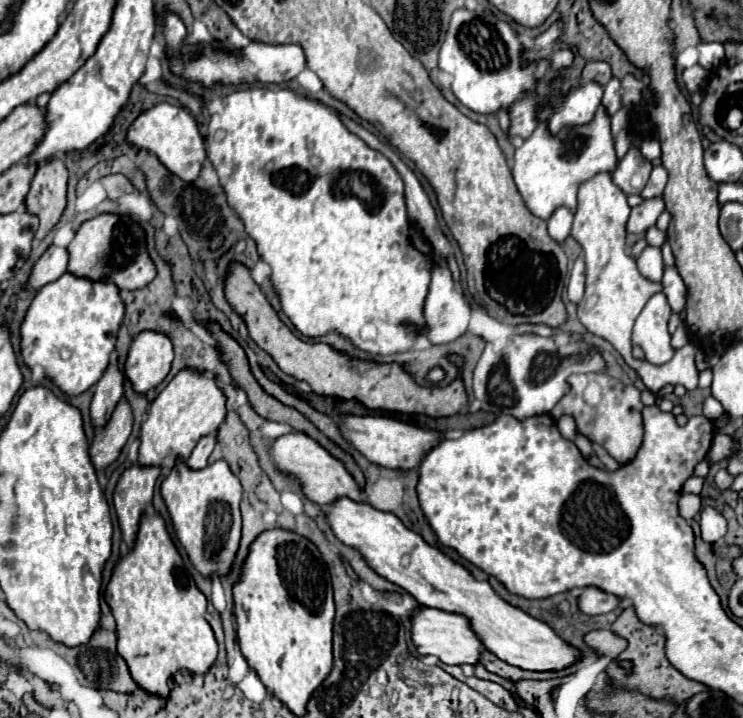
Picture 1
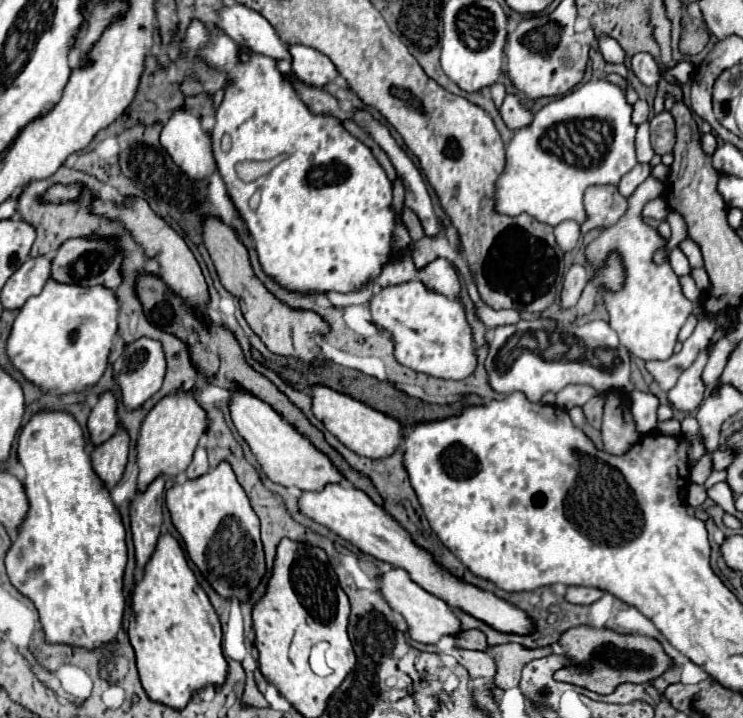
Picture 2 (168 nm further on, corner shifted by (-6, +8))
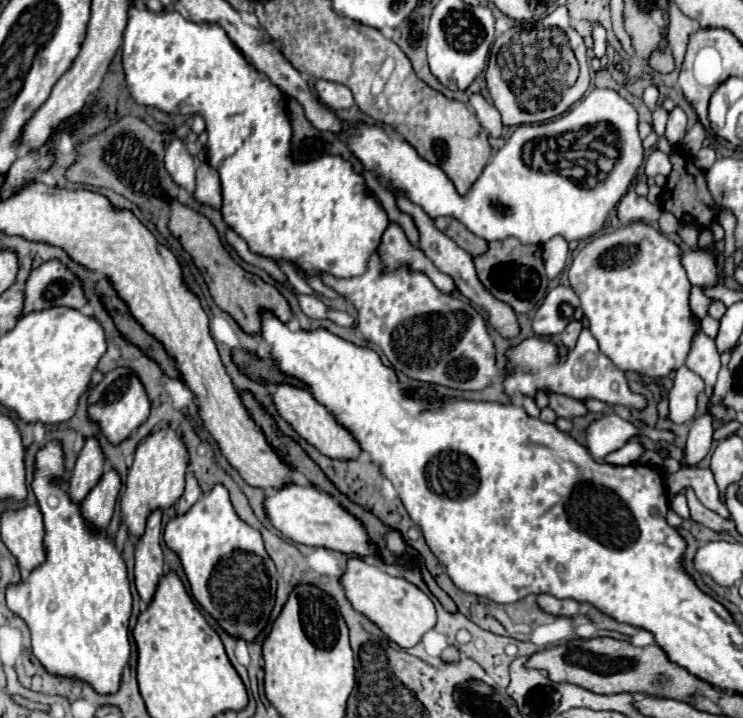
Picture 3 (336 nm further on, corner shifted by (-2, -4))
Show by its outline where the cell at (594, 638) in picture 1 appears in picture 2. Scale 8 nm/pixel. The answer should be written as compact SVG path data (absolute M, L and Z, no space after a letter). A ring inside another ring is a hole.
M576 626L562 632L558 644L566 648L568 664L560 668L554 678L584 686L598 694L610 694L618 684L624 682L650 682L656 680L672 666L672 658L664 652L662 644L650 636L634 636L634 634L618 634L608 628L592 628L592 626ZM588 660L590 664L584 664ZM646 662L650 664L638 664Z

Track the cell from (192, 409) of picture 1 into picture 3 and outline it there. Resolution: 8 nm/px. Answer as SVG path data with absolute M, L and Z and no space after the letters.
M160 428L138 444L138 448L134 452L134 462L128 470L126 492L120 500L122 520L126 522L128 532L132 532L136 538L142 536L148 514L154 508L172 506L182 496L186 468L188 468L188 450L186 450L182 436L176 430Z

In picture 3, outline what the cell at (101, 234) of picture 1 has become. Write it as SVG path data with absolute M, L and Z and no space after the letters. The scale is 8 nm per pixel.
M48 260L34 268L26 282L26 312L44 310L50 306L84 308L88 298L82 288L82 280L60 260Z

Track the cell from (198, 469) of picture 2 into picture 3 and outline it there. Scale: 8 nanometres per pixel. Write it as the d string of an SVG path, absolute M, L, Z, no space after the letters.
M188 470L188 472L186 472L186 490L184 490L184 494L180 496L180 500L174 504L176 512L178 512L178 514L186 512L200 496L202 496L202 488L200 488L200 484L198 484L194 472Z

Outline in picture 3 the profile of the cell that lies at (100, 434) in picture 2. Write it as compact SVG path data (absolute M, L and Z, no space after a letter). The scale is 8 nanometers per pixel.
M96 436L88 438L84 442L84 448L74 466L74 474L70 478L70 498L74 502L82 502L90 488L94 488L94 484L100 480L104 472L104 464L106 458L102 454L98 438Z

